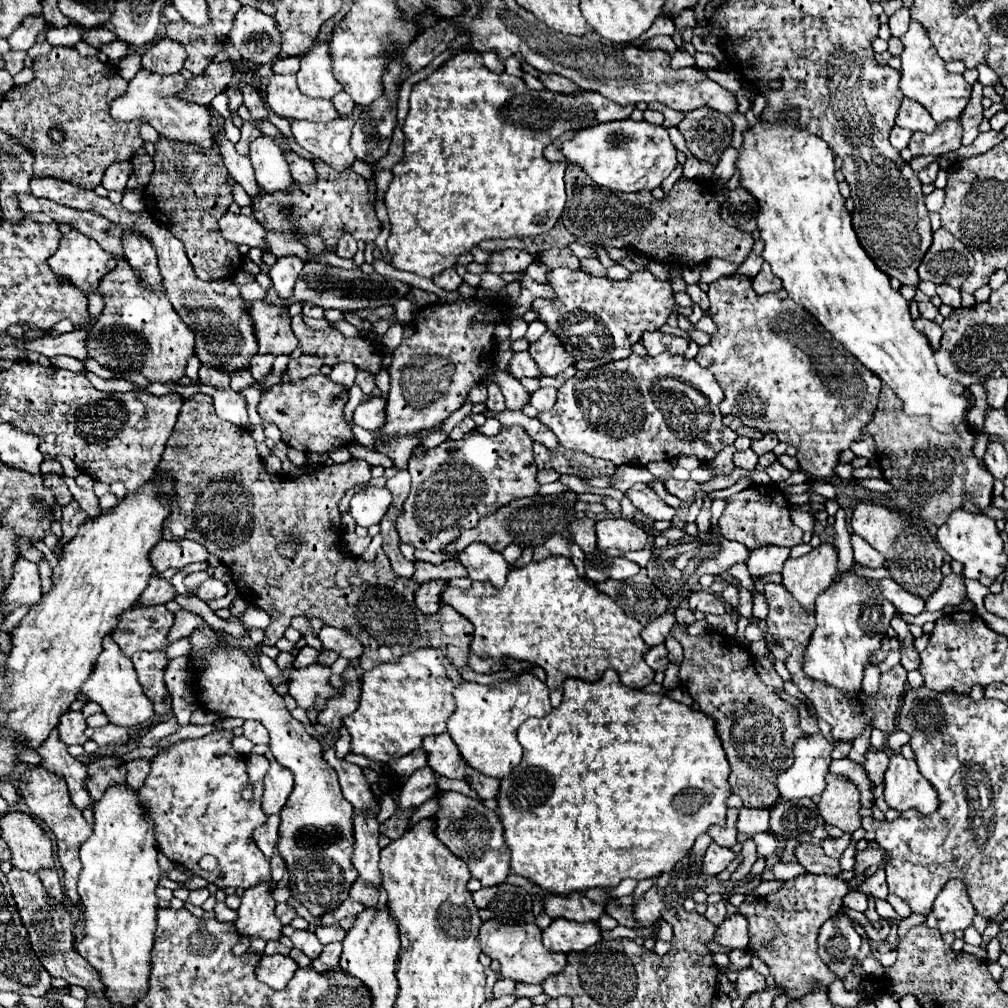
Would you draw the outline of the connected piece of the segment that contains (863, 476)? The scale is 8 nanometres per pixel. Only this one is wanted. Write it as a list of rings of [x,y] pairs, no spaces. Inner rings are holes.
[[[872,466],[854,468],[854,472],[852,472],[852,480],[868,480],[868,478],[882,478],[882,472],[880,472],[878,468],[872,468]]]

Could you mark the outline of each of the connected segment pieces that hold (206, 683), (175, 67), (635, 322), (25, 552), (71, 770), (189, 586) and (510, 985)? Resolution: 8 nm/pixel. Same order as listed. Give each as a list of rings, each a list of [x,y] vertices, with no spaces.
[[[216,646],[206,654],[208,666],[198,682],[200,702],[216,712],[242,720],[258,720],[270,732],[270,750],[274,758],[294,774],[294,790],[280,812],[280,828],[276,850],[288,868],[288,886],[292,896],[310,910],[312,916],[322,916],[336,910],[358,878],[352,868],[352,804],[344,800],[336,772],[322,760],[322,746],[304,726],[290,716],[282,696],[276,694],[264,672],[252,666],[250,658],[236,648]]]
[[[168,38],[152,44],[152,48],[148,48],[140,58],[142,68],[154,74],[176,74],[182,70],[184,60],[184,48],[180,48],[180,44],[174,44],[174,40]]]
[[[556,268],[548,272],[548,284],[554,288],[558,294],[558,300],[534,300],[532,310],[538,314],[538,318],[548,326],[548,330],[560,334],[562,322],[572,318],[574,320],[584,320],[584,318],[594,318],[604,324],[608,342],[600,346],[600,350],[594,350],[592,344],[588,342],[572,342],[570,338],[566,340],[568,352],[576,358],[576,368],[578,370],[592,370],[602,364],[608,364],[612,360],[622,360],[632,354],[632,344],[640,342],[644,330],[658,330],[660,326],[666,324],[668,316],[672,312],[678,312],[685,317],[692,314],[692,309],[683,308],[674,302],[674,290],[670,284],[670,278],[658,280],[650,270],[638,270],[630,272],[628,278],[624,280],[608,280],[608,278],[594,278],[582,270],[570,270],[570,268]]]
[[[20,536],[20,538],[18,538],[16,546],[20,548],[20,556],[22,556],[22,558],[26,558],[26,560],[30,560],[30,562],[34,562],[34,564],[36,564],[36,562],[40,562],[40,560],[44,558],[44,554],[42,554],[42,552],[38,552],[34,546],[30,546],[30,544],[28,544],[28,540],[26,540],[24,536]]]
[[[52,732],[52,736],[48,736],[48,740],[36,752],[44,758],[44,766],[48,770],[64,776],[70,796],[72,796],[72,804],[80,812],[94,806],[94,800],[90,798],[90,794],[86,790],[88,766],[84,766],[78,758],[68,754],[68,746],[64,742],[60,742],[58,732]]]
[[[196,572],[196,574],[188,574],[186,580],[184,580],[184,586],[186,586],[186,596],[196,596],[194,590],[200,588],[200,584],[208,578],[210,574],[208,572]]]
[[[500,978],[500,980],[494,984],[492,996],[494,996],[494,998],[500,998],[500,996],[504,996],[504,994],[514,994],[514,988],[516,988],[516,984],[514,984],[512,980]]]

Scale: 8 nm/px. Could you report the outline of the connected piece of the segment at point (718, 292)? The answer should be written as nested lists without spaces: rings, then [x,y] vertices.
[[[730,276],[722,277],[712,282],[712,284],[709,284],[707,296],[710,298],[710,316],[712,316],[712,320],[716,322],[718,330],[716,330],[716,334],[710,338],[710,342],[700,348],[700,352],[698,352],[698,356],[696,356],[694,360],[696,360],[702,368],[710,370],[710,372],[716,376],[716,380],[718,380],[718,384],[720,384],[720,388],[722,388],[722,392],[724,392],[724,400],[720,402],[720,412],[722,412],[722,416],[726,416],[726,414],[738,416],[738,418],[742,420],[742,424],[746,424],[746,426],[750,426],[750,428],[756,428],[756,430],[760,430],[762,434],[774,432],[780,442],[792,444],[792,446],[797,449],[796,458],[800,470],[808,472],[808,474],[814,476],[814,478],[828,478],[828,476],[832,476],[832,474],[834,474],[834,466],[838,464],[838,454],[840,454],[842,450],[850,448],[852,442],[860,440],[860,438],[862,438],[862,428],[872,420],[872,416],[874,416],[874,412],[876,412],[876,404],[878,404],[880,380],[878,380],[868,368],[864,368],[838,340],[834,340],[834,338],[824,330],[824,326],[814,320],[814,316],[812,316],[806,308],[794,304],[794,300],[788,298],[786,290],[780,290],[780,292],[776,292],[776,294],[756,296],[756,292],[752,292],[750,278],[746,278],[746,276]]]

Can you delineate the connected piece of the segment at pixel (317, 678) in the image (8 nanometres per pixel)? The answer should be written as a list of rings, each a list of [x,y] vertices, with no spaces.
[[[312,664],[308,668],[292,670],[292,682],[288,684],[290,696],[296,700],[296,704],[304,710],[308,708],[324,708],[328,696],[336,696],[336,688],[330,688],[328,684],[330,668],[322,664]]]

